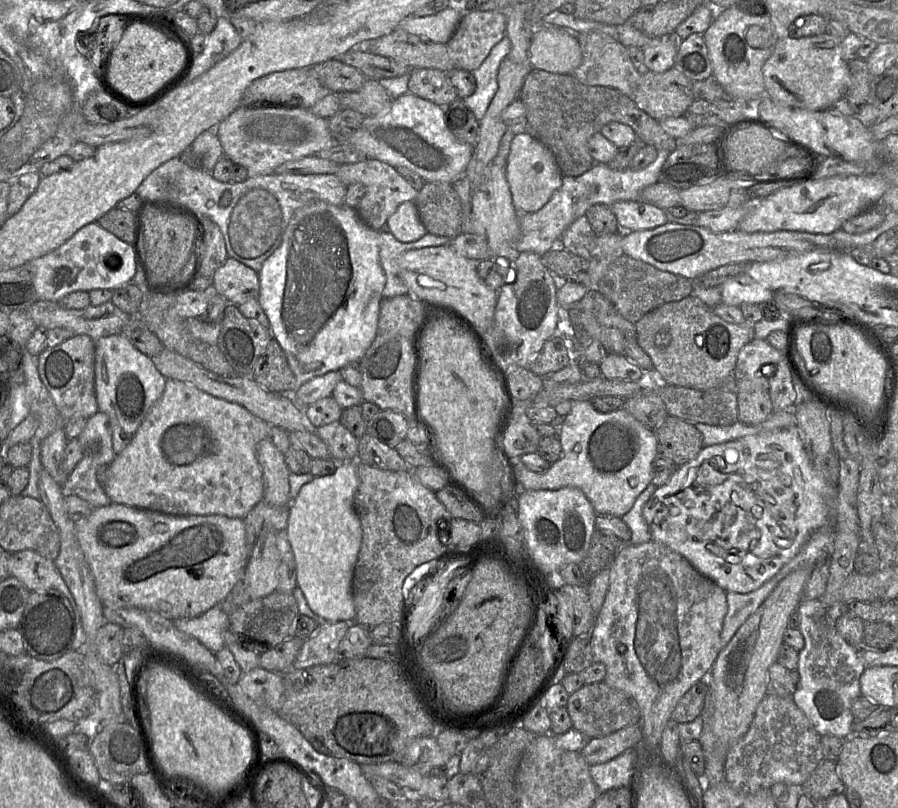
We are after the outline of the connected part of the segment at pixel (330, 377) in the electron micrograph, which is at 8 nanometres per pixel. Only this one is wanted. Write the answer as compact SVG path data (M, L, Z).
M331 371L314 377L300 385L293 394L294 402L308 407L318 400L332 395L336 385L342 381L339 371Z

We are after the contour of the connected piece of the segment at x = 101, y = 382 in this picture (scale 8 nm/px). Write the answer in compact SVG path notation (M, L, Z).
M122 333L95 340L96 398L99 411L109 416L116 455L131 442L150 408L161 398L166 380L152 358L135 348Z

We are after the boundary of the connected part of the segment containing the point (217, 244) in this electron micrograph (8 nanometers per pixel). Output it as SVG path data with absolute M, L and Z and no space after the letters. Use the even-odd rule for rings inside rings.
M200 216L199 219L204 231L200 274L204 278L211 278L215 271L224 264L228 254L223 235L217 224L206 216Z

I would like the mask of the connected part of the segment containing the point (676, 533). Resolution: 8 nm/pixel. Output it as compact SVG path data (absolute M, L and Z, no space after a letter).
M797 427L781 429L769 435L748 435L733 441L704 446L695 458L679 466L665 485L658 487L643 508L643 517L652 540L659 542L686 558L702 575L715 582L726 592L749 593L774 577L791 561L809 538L819 530L834 532L838 503L837 486L830 483L813 465Z

